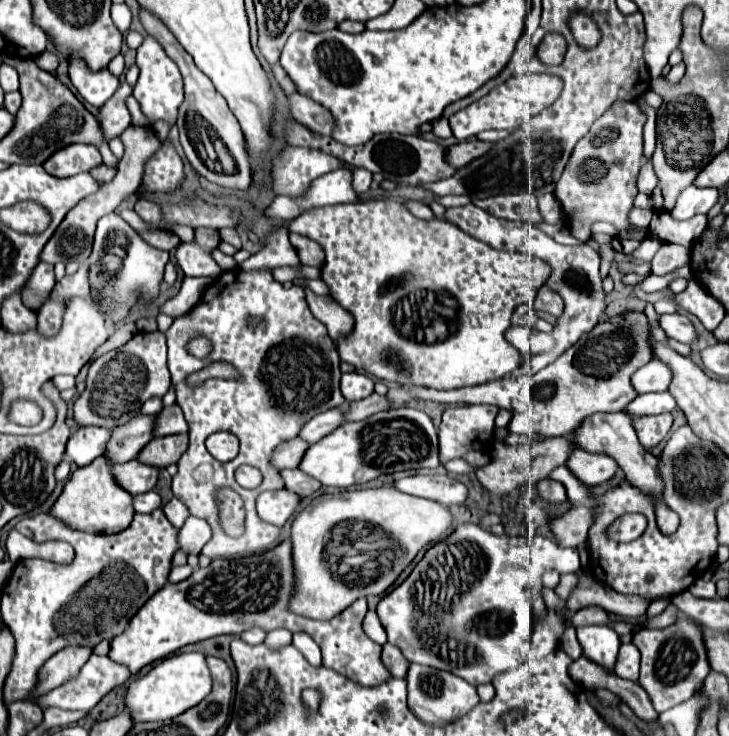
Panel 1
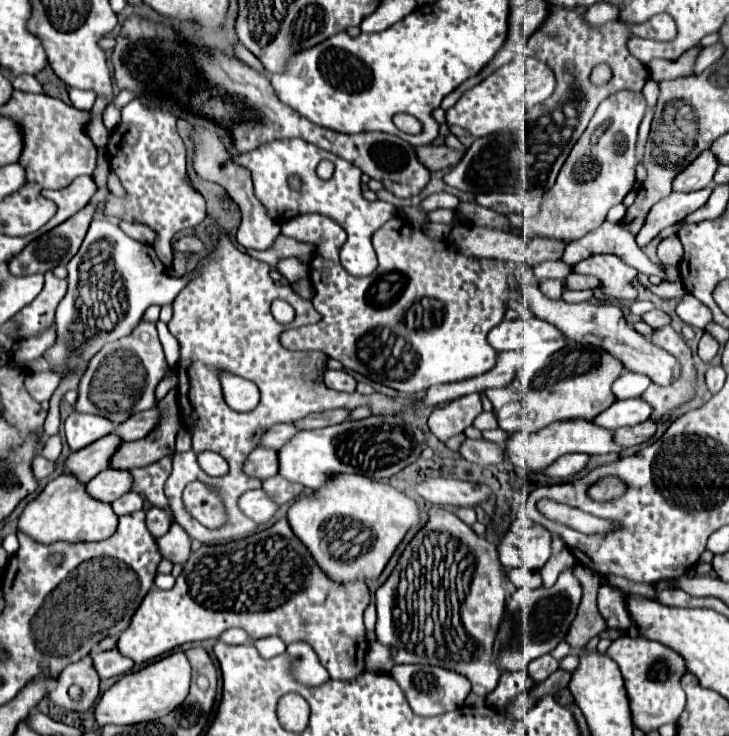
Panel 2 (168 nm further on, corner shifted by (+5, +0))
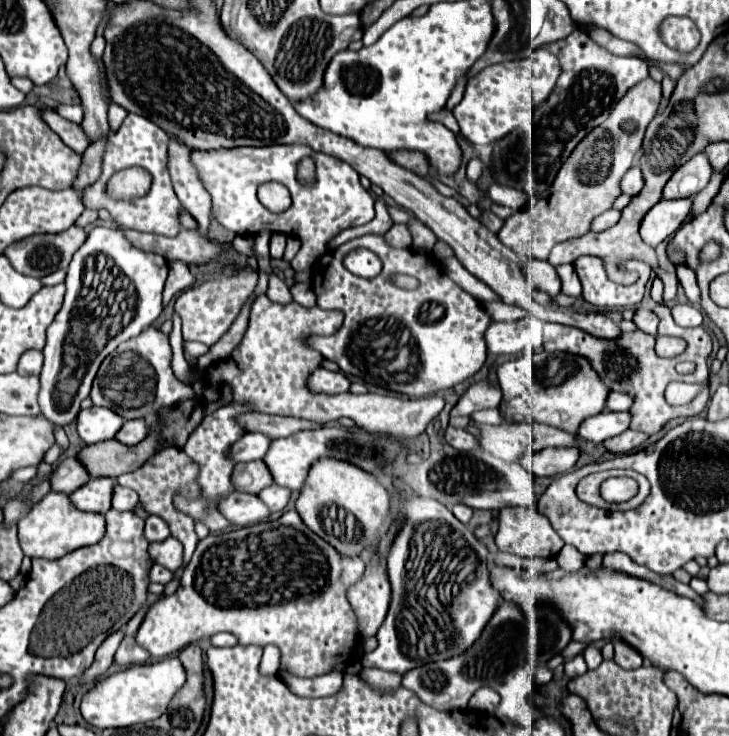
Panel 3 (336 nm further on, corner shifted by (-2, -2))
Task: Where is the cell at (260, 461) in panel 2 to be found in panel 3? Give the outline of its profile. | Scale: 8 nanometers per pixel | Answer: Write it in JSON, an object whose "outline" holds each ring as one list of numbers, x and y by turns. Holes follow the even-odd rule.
{"outline":[[250,461,250,463,234,465,234,475,230,479,234,479,236,491,252,493,252,495,260,493,264,487,274,483,264,461]]}

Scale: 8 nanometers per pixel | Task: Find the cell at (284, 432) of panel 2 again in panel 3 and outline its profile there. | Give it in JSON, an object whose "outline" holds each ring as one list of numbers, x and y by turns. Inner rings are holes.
{"outline":[[248,433,246,437,238,439,234,447,230,447,230,455,234,455,236,463,246,463,254,459,262,459,266,449,270,445,270,439,262,433]]}

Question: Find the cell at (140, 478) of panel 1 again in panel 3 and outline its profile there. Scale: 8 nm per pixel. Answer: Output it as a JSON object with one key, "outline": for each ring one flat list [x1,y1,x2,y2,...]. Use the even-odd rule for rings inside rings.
{"outline":[[94,477,82,487,78,487,74,493,70,493,70,501,76,509,86,513,106,513,112,505,112,487,116,479,110,477]]}

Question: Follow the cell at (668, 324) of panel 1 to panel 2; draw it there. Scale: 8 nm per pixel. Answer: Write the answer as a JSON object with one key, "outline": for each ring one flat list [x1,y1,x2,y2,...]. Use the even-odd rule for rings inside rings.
{"outline":[[653,309,649,313,645,313,641,317,647,325,651,325,653,329,661,329,663,325,671,325,671,317,665,313,665,311,659,311,659,309]]}

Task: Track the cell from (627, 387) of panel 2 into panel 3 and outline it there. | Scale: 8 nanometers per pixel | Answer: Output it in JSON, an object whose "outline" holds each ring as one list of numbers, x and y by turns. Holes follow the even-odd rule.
{"outline":[[610,393,606,399,606,409,610,411,628,411,632,405,632,397,624,393]]}

